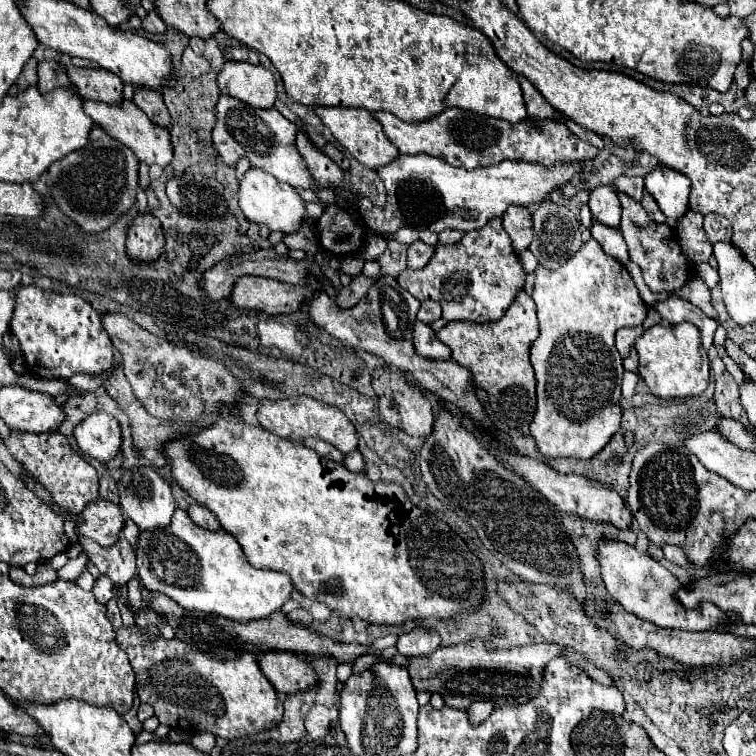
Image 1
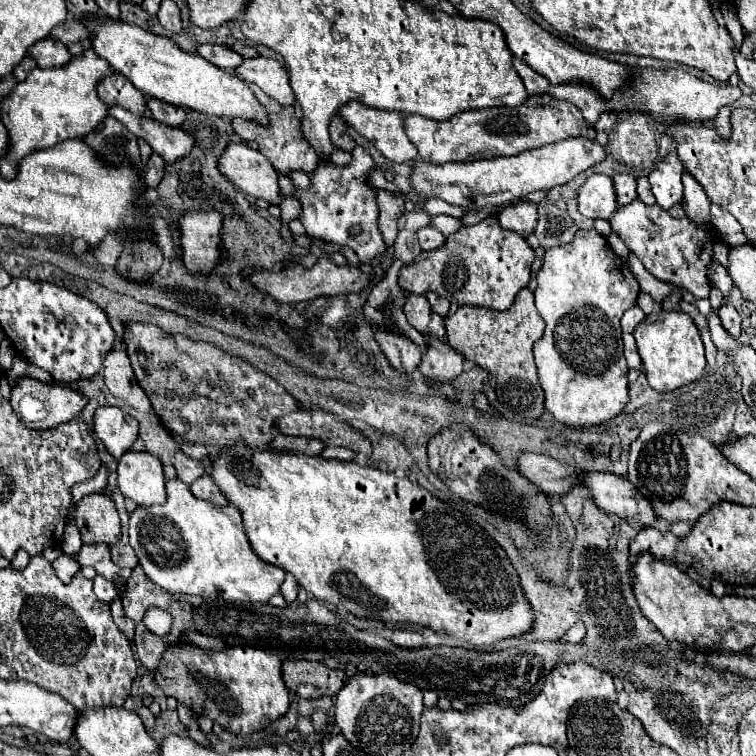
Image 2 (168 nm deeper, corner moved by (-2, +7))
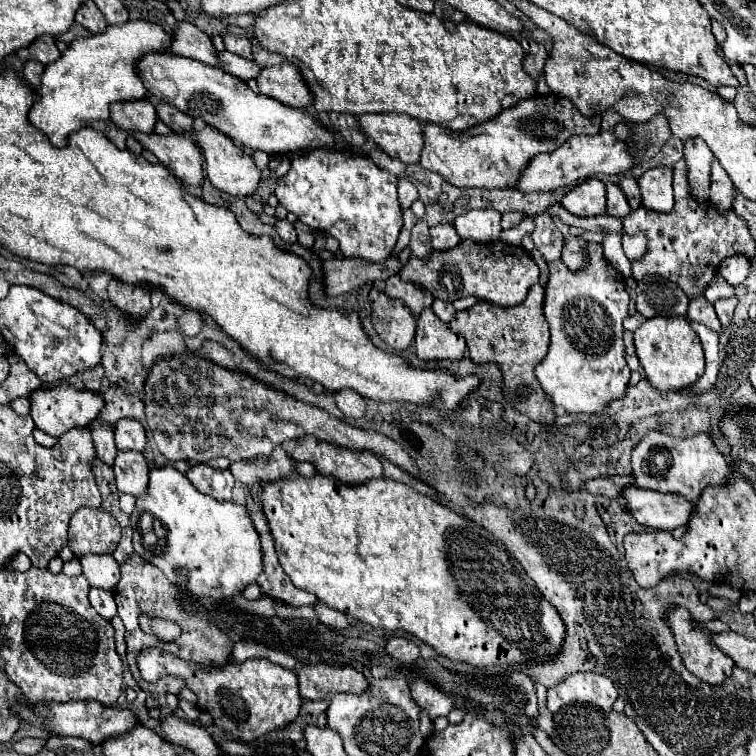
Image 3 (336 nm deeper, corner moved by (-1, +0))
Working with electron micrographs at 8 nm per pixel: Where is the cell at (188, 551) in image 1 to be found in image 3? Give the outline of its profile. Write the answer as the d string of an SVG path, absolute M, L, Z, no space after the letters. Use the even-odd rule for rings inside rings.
M166 465L166 467L154 467L150 469L150 485L148 491L142 497L136 497L136 507L130 515L132 531L134 531L134 551L164 571L172 581L176 567L186 567L188 573L188 589L196 597L210 599L232 599L242 593L242 589L250 583L256 583L258 573L262 571L262 551L260 551L260 539L252 525L252 519L248 511L242 505L230 503L230 501L216 501L214 497L208 497L200 493L178 469Z

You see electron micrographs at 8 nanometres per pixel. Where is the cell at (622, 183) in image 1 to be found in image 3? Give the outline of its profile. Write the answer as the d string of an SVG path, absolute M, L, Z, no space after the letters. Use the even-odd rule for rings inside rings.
M616 183L606 185L606 213L612 217L626 217L630 213L628 201Z

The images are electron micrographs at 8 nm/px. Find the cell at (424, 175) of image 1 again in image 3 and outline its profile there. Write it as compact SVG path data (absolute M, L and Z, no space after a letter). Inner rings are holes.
M600 131L596 135L574 135L564 145L560 145L554 153L538 155L530 165L522 171L518 189L520 191L554 191L558 187L572 187L588 177L598 173L616 175L632 169L636 165L634 153L628 151L628 143L620 141L612 131Z

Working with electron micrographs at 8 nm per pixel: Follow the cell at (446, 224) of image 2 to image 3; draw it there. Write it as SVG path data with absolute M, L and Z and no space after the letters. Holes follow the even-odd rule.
M470 209L466 213L462 213L458 219L454 219L456 231L462 239L472 239L472 241L498 241L500 233L502 233L502 213L494 211L494 209Z

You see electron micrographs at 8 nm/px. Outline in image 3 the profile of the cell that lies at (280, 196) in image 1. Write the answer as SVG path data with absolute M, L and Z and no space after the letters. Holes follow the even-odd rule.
M204 127L200 131L194 133L194 141L200 145L202 153L204 153L204 159L206 159L206 173L208 173L208 179L210 183L224 191L224 193L230 193L234 197L248 197L248 195L254 195L256 187L258 187L258 181L260 181L260 171L258 167L254 165L252 157L244 151L244 147L236 145L234 141L230 141L230 137L218 133L216 129L212 127Z

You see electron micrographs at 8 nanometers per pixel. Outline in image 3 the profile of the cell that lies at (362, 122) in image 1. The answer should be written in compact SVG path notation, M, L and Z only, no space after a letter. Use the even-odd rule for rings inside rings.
M404 113L360 115L360 129L390 157L402 163L418 163L424 149L422 123Z

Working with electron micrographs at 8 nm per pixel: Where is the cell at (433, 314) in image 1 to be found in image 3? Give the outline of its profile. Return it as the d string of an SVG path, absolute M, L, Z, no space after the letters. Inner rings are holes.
M434 299L432 309L434 309L434 313L438 313L438 317L440 317L444 323L450 323L452 317L456 315L456 309L454 309L450 303L446 303L446 301L438 301L438 299Z

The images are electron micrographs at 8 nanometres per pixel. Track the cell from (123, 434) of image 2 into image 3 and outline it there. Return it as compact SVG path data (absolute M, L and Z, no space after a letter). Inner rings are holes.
M120 419L116 423L116 447L120 451L144 451L146 447L146 431L142 427L142 423L138 423L136 419Z

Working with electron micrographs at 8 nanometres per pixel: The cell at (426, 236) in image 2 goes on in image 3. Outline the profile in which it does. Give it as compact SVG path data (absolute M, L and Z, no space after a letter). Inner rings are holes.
M442 221L438 225L434 225L430 229L430 237L432 237L432 247L436 251L446 251L452 249L454 245L458 245L458 241L462 241L454 229L454 223L450 221Z

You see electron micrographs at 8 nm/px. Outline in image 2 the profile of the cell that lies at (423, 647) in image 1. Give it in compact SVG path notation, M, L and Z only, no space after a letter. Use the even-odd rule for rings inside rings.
M395 630L391 642L401 646L401 648L413 650L413 648L423 646L423 636L421 636L421 632L413 632L413 630Z

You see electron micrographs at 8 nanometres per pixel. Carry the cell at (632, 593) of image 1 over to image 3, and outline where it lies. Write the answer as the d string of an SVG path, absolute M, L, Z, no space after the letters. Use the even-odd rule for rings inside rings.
M682 607L672 609L668 621L686 669L708 685L722 685L730 677L734 661L710 643L710 631L698 629Z

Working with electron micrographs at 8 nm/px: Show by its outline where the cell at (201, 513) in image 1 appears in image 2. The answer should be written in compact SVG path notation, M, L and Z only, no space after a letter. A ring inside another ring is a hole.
M205 474L201 478L197 478L193 484L191 484L191 492L195 498L199 500L207 500L211 504L217 504L217 506L227 506L227 498L219 492L219 488L213 484L213 480Z

